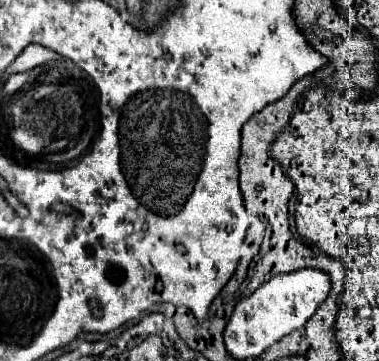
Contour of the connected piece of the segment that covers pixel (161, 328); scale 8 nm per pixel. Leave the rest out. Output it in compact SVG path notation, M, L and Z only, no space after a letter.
M151 314L141 318L141 322L137 326L133 326L131 330L127 330L127 334L131 338L141 338L141 336L149 336L149 334L157 334L163 344L165 338L170 338L173 343L177 342L177 331L173 326L173 320L163 316L163 314Z

